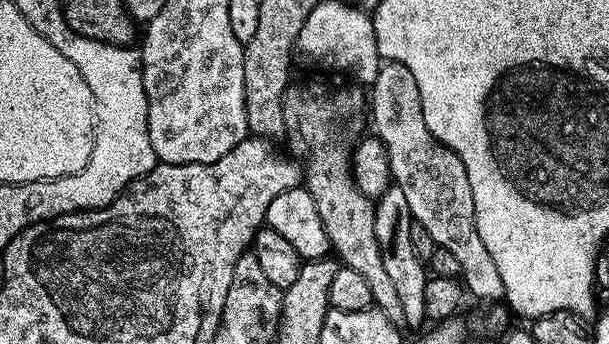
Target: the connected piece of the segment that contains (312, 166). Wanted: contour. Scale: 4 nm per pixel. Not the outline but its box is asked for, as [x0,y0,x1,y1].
[284,82,404,325]

